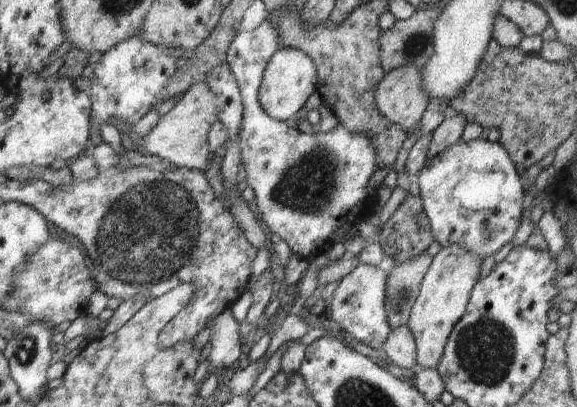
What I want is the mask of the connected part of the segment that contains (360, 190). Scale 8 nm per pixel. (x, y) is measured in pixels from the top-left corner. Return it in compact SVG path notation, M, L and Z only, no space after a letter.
M265 18L252 32L240 30L226 52L226 62L230 64L240 90L243 108L239 141L240 168L246 172L248 188L256 193L256 206L262 223L272 234L278 234L292 249L292 253L309 259L311 256L318 257L320 252L330 251L332 234L336 230L346 223L359 224L371 214L371 200L376 196L376 189L370 188L370 177L374 176L378 168L372 140L368 140L364 134L350 134L340 123L328 133L316 129L315 133L305 134L299 129L290 128L284 121L268 117L260 106L258 94L266 64L281 48L281 38L274 24L270 18Z

